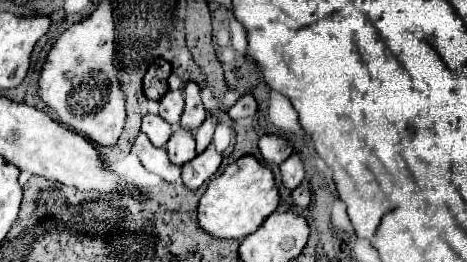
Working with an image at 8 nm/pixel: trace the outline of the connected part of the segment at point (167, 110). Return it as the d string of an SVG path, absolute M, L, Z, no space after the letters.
M168 90L160 100L160 110L158 114L164 116L164 120L172 126L176 126L180 122L180 114L184 110L184 96L180 90Z

